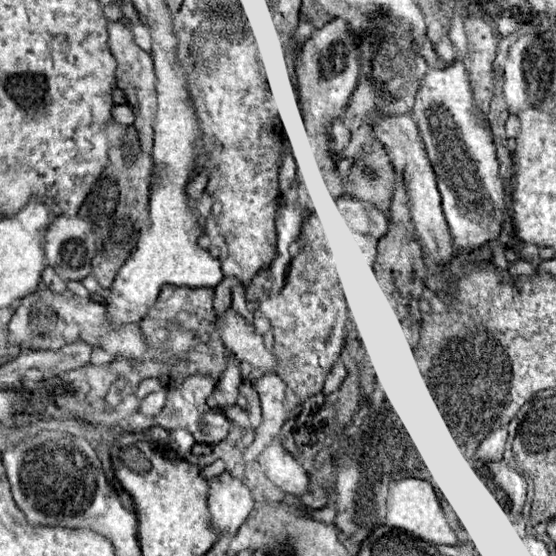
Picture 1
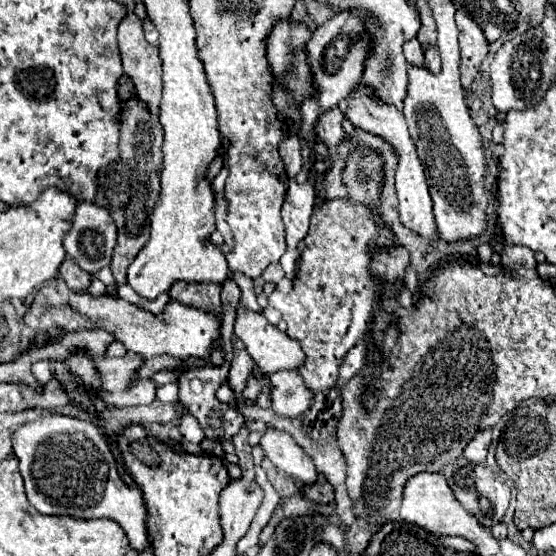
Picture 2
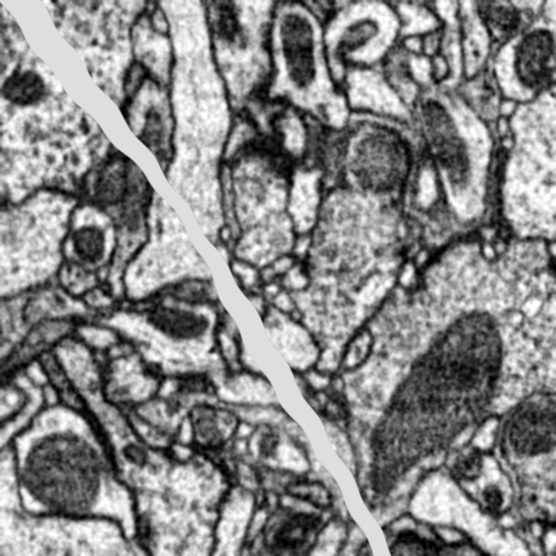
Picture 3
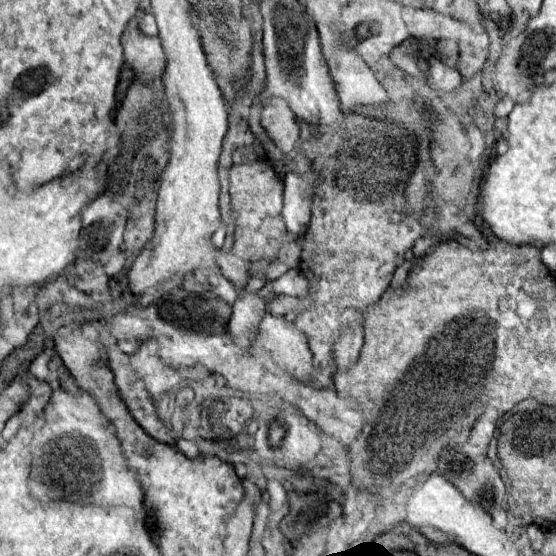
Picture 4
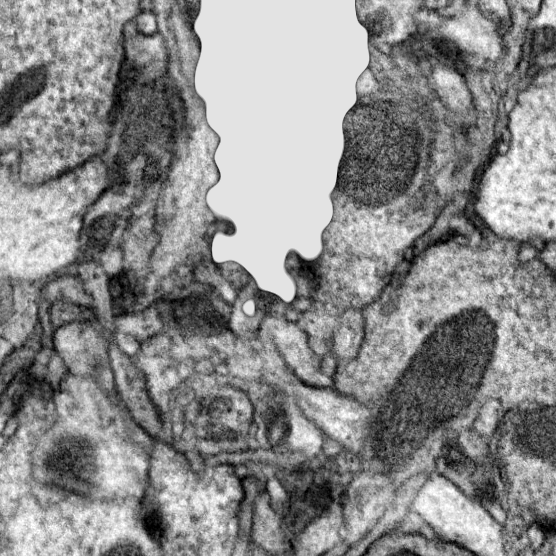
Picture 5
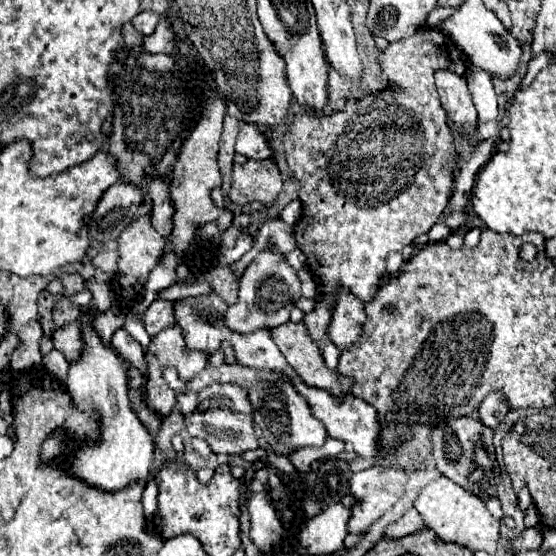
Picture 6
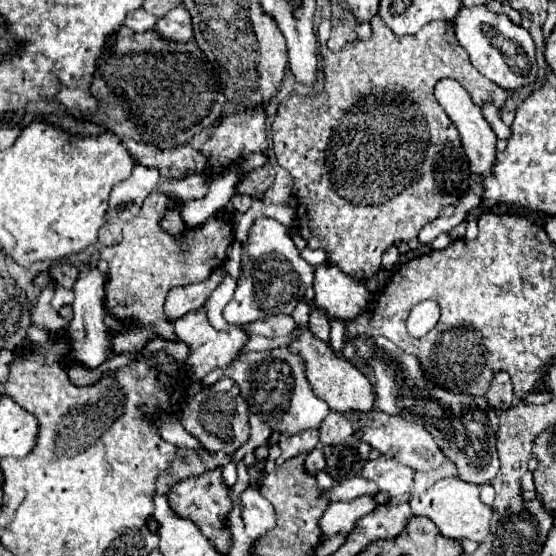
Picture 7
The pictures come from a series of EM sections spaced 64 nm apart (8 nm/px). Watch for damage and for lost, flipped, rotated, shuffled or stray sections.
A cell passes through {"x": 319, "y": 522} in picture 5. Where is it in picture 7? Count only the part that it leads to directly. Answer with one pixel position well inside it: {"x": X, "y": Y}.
{"x": 340, "y": 517}

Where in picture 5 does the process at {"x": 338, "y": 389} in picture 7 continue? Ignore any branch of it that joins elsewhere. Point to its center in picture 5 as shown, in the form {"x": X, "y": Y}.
{"x": 291, "y": 342}

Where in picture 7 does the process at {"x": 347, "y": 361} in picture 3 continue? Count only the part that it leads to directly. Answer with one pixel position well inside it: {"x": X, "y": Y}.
{"x": 343, "y": 299}

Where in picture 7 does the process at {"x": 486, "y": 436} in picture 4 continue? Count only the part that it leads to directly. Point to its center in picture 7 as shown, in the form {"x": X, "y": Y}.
{"x": 501, "y": 395}

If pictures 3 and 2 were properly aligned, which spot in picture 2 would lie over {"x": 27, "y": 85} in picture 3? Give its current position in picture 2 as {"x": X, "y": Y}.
{"x": 39, "y": 77}

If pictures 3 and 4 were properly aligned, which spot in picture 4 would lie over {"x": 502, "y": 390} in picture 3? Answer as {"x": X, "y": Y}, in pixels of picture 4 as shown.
{"x": 497, "y": 393}

